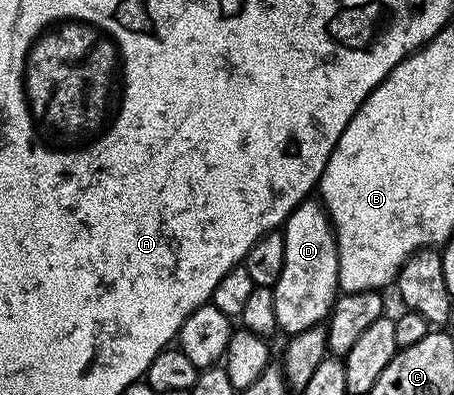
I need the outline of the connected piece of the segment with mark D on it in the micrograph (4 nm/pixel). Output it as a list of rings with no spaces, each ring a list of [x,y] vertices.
[[[308,197],[299,203],[281,230],[285,237],[285,269],[281,269],[281,277],[273,290],[277,328],[280,332],[284,331],[284,336],[290,337],[310,327],[320,326],[330,315],[331,307],[340,294],[339,258],[331,218],[322,202],[314,198]]]

